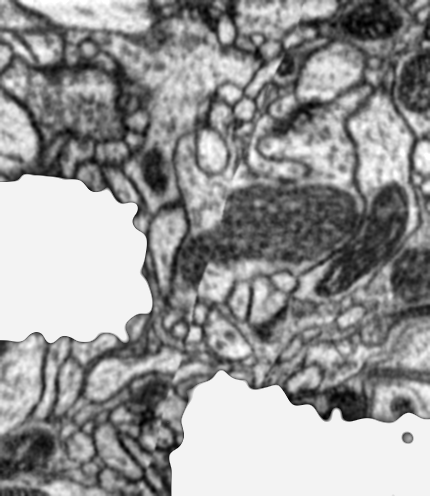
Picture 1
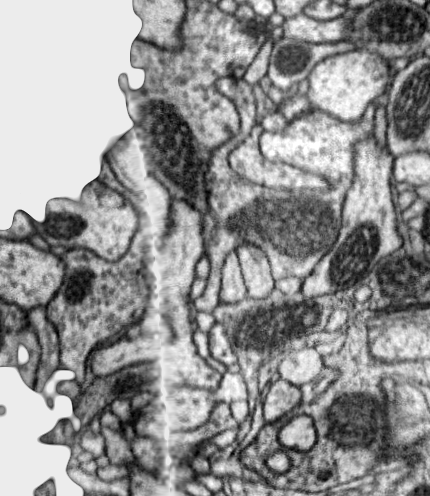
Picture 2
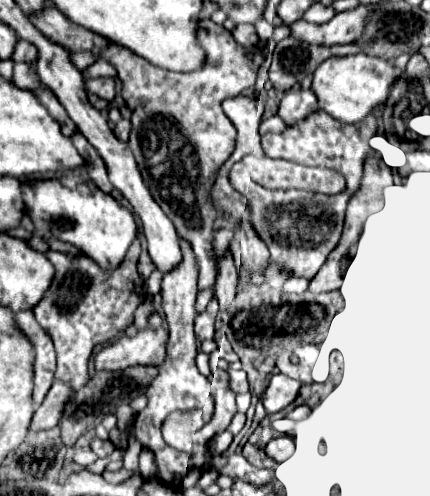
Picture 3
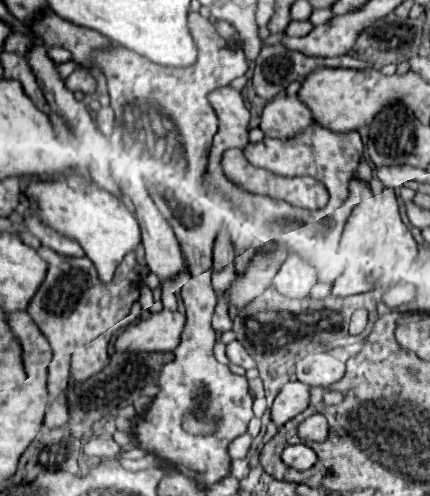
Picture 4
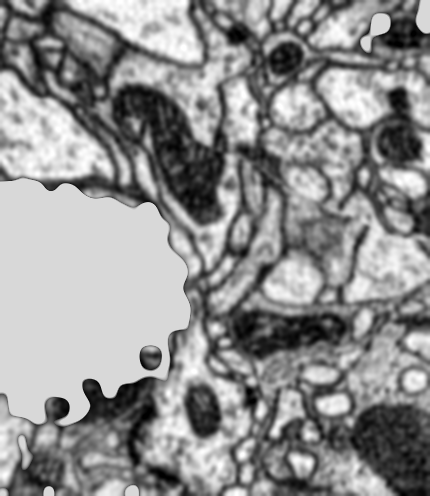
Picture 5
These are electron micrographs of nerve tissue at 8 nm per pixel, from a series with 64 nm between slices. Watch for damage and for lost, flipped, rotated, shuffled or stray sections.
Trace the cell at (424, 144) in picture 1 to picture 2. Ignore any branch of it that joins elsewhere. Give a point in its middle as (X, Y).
(416, 169)

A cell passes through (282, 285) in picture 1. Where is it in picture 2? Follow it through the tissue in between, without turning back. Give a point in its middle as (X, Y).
(290, 285)

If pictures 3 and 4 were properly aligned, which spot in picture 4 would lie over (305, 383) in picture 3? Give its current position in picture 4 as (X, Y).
(321, 391)

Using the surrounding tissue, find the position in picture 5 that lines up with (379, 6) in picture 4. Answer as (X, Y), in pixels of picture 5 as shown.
(379, 4)

